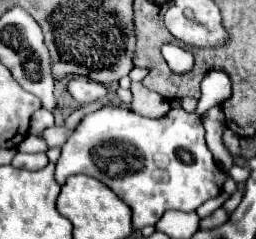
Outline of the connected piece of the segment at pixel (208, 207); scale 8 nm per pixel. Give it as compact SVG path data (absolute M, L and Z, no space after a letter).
M224 191L219 195L219 197L209 199L203 205L201 205L196 213L200 216L200 218L204 218L212 214L216 209L221 207L223 203L230 198L231 195L225 193Z

